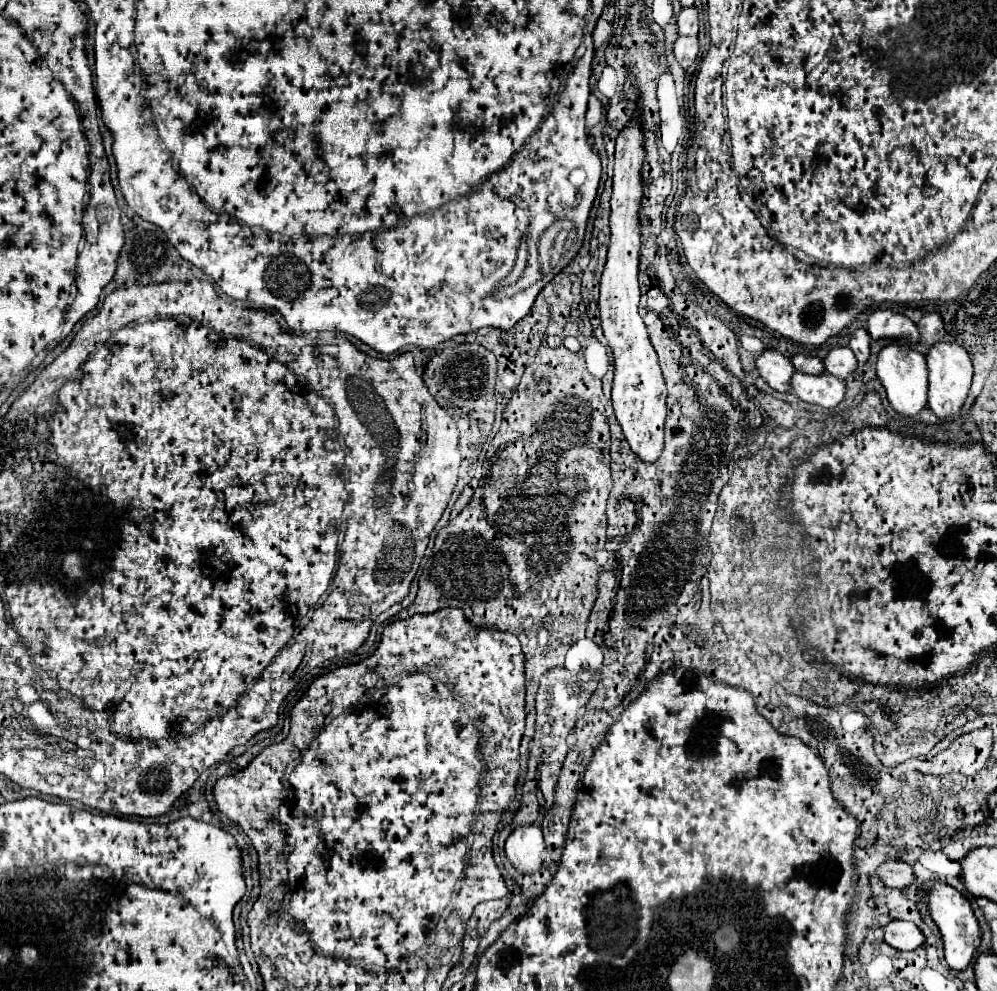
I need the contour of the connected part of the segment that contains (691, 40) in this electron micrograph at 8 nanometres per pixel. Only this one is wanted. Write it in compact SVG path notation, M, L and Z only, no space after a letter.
M679 36L677 38L675 48L673 48L673 56L683 70L687 70L695 62L697 52L699 52L699 44L697 44L695 36Z

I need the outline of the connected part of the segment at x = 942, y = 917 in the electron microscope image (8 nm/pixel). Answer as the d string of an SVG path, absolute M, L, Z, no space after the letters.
M935 882L925 894L925 906L941 934L943 948L945 948L945 960L947 960L949 968L965 970L973 962L973 954L981 942L981 930L979 930L979 922L973 914L971 902L953 886L949 886L945 882Z

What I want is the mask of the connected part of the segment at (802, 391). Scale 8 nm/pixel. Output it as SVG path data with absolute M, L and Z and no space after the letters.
M795 372L791 378L791 388L797 398L801 398L807 404L817 404L823 408L835 408L843 396L845 396L845 384L843 380L831 376L831 374L803 374Z

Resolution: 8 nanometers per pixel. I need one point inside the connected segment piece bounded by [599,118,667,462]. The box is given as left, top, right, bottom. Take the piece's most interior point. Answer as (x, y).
(639, 392)

